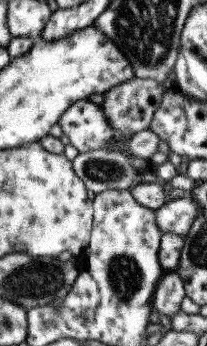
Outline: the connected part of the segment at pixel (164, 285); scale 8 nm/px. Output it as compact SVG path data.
M174 270L164 272L153 291L151 308L166 318L180 312L180 301L185 296L182 282Z

